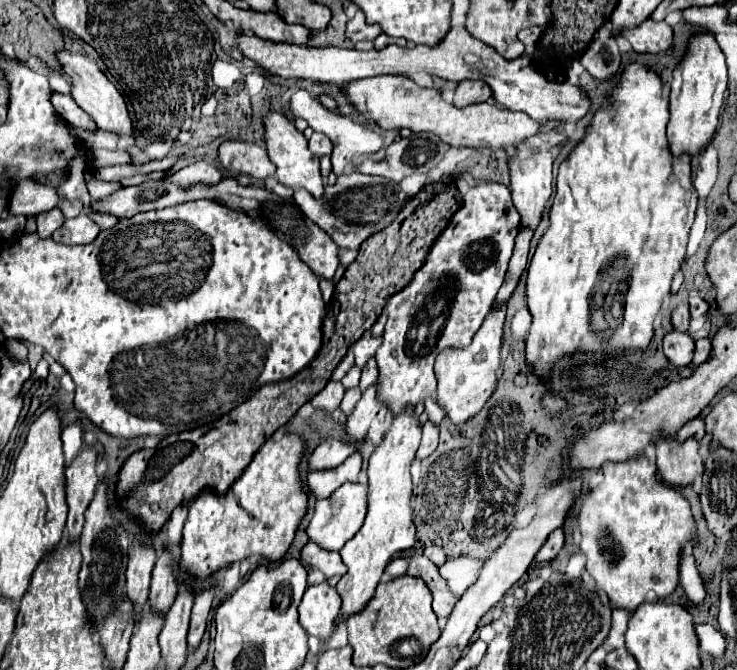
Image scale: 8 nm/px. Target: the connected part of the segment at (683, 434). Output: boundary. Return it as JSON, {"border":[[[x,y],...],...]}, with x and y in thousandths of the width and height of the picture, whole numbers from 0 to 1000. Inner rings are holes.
{"border":[[[946,621],[946,624],[935,627],[919,648],[921,648],[921,657],[924,657],[924,660],[932,657],[932,654],[946,654],[946,657],[951,657],[951,654],[957,651],[957,627]]]}

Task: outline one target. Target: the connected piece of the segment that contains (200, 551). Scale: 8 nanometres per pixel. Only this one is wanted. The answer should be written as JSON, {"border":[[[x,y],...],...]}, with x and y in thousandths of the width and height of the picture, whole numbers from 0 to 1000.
{"border":[[[392,645],[379,657],[365,654],[305,740],[294,740],[278,728],[265,749],[256,752],[256,770],[248,788],[246,848],[265,863],[281,863],[338,830],[381,836],[417,767],[419,740],[406,710],[406,693],[414,675],[414,657],[406,648]]]}

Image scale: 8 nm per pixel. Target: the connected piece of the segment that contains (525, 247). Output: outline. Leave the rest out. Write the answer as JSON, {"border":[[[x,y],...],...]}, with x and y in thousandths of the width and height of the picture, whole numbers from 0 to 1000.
{"border":[[[710,340],[704,343],[701,355],[699,355],[699,370],[696,370],[696,382],[691,388],[691,400],[688,400],[688,409],[685,409],[685,418],[677,430],[677,439],[674,439],[674,448],[672,451],[688,451],[715,397],[715,379],[718,379],[718,361],[720,361],[720,352],[723,352],[723,343],[718,340]]]}

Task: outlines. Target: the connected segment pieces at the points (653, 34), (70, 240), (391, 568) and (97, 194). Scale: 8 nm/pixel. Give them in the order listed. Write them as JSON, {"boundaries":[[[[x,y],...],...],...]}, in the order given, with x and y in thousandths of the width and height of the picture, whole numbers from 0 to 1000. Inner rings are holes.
{"boundaries":[[[[881,27],[862,42],[843,48],[859,69],[862,78],[894,81],[902,78],[913,63],[913,43],[902,31],[887,31]]],[[[107,319],[96,328],[88,328],[85,337],[72,346],[72,358],[83,364],[121,364],[134,346],[137,340],[118,319]]],[[[536,833],[536,836],[525,845],[522,854],[528,854],[531,860],[547,860],[547,857],[552,854],[552,848],[555,848],[555,836],[550,836],[550,833]]],[[[123,269],[121,272],[121,290],[123,296],[140,296],[142,290],[151,290],[156,281],[161,281],[161,272],[137,272],[137,269]]]]}

